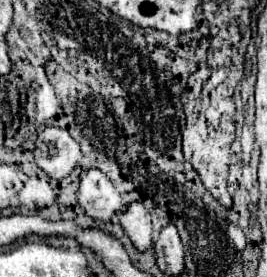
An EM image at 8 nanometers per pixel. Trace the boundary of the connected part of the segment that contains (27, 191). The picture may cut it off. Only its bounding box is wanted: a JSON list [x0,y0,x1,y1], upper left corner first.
[20,177,56,209]

